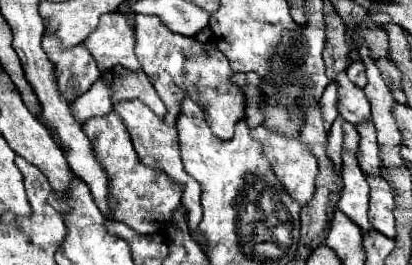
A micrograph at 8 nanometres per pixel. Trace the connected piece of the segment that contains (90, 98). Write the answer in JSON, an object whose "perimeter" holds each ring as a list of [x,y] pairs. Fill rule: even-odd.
{"perimeter":[[[99,78],[85,94],[77,96],[71,102],[71,112],[73,112],[75,120],[79,120],[81,124],[83,124],[83,120],[87,120],[91,116],[103,116],[111,110],[113,110],[111,82],[105,78]]]}

